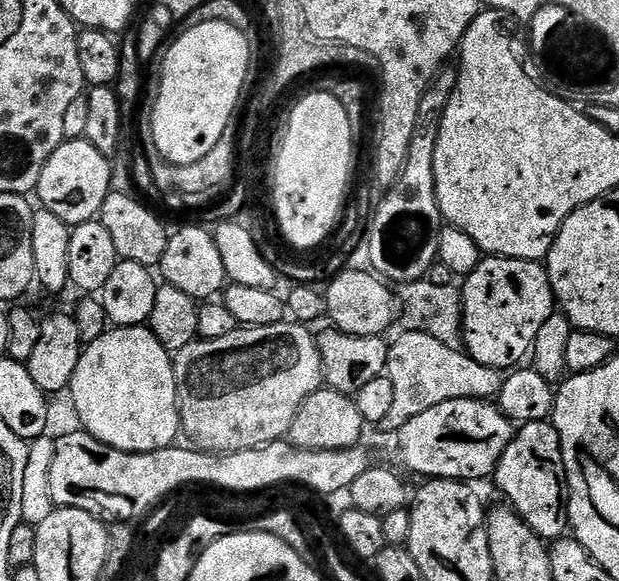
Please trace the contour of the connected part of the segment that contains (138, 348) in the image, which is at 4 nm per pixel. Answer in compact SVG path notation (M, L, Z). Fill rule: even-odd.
M147 326L111 328L97 340L86 343L69 387L70 394L71 402L83 421L82 429L106 446L130 454L144 454L176 445L178 438L175 437L180 437L175 363L169 351L159 343L155 333Z

